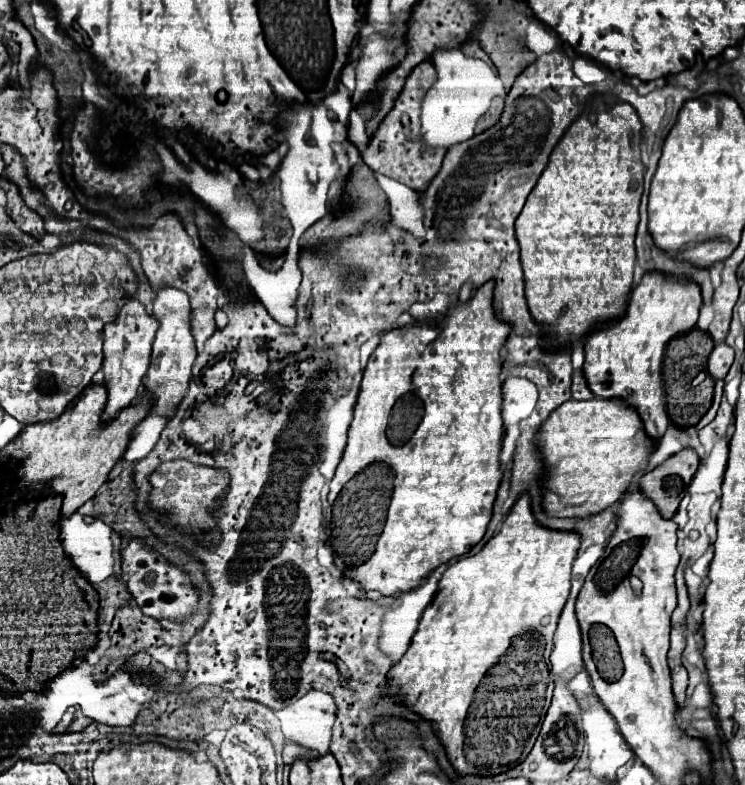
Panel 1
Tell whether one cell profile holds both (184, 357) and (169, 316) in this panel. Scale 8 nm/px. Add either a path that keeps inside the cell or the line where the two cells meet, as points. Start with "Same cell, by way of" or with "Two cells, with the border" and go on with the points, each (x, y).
Same cell, by way of (184, 328)

